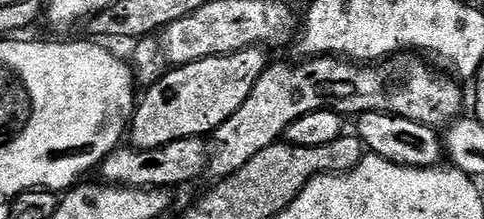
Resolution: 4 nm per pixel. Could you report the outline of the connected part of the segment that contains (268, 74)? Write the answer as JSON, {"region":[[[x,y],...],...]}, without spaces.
{"region":[[[401,52],[383,59],[379,64],[361,64],[335,56],[300,60],[297,66],[280,62],[270,64],[262,72],[258,84],[246,96],[246,104],[230,116],[214,132],[210,142],[207,177],[229,178],[268,146],[281,141],[284,129],[294,120],[315,110],[335,110],[345,116],[378,112],[397,114],[433,128],[444,128],[465,113],[461,83],[431,70],[416,52]]]}

